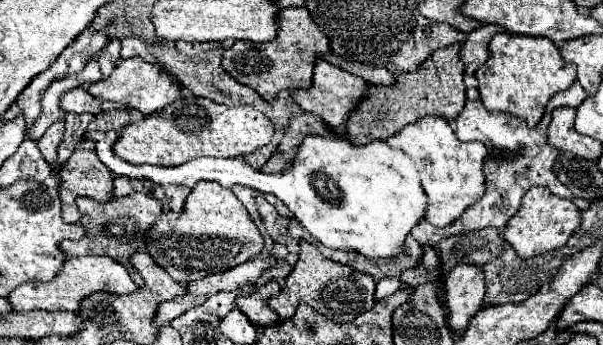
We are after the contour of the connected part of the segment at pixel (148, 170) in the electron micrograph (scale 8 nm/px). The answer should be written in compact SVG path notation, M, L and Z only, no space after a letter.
M92 131L86 133L84 139L92 139L96 143L96 153L98 159L114 173L114 175L124 175L130 179L146 179L156 185L184 185L184 187L194 187L198 181L216 181L222 187L232 187L232 185L246 185L252 187L260 193L272 193L276 195L292 213L294 217L302 223L302 227L314 235L324 247L330 249L340 249L340 251L354 251L364 255L366 259L394 259L404 253L404 241L406 235L414 229L424 219L426 213L426 193L420 185L418 179L418 169L414 161L402 153L400 149L392 149L386 141L372 141L368 145L352 145L346 137L330 139L330 137L318 137L318 135L308 135L294 159L284 171L274 174L265 174L252 167L248 167L240 158L212 159L212 157L198 157L188 163L176 165L176 167L156 167L156 165L132 165L122 161L120 157L114 155L112 145L118 139L116 131Z

